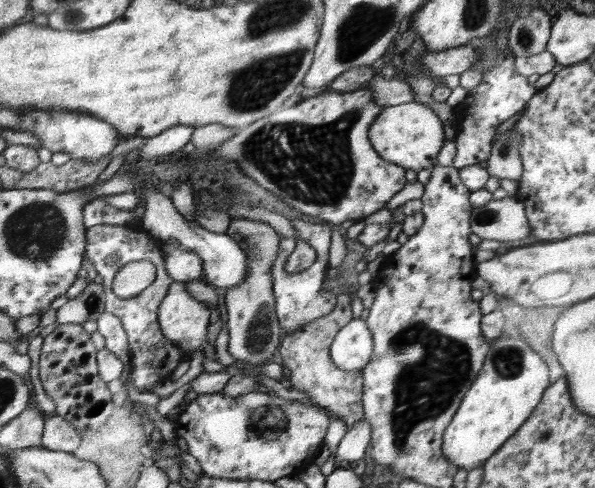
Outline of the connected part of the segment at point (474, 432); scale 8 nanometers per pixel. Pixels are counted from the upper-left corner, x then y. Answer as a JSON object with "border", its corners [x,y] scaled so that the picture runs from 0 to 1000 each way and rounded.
{"border":[[[840,691],[827,701],[827,717],[820,719],[813,750],[807,756],[795,789],[780,809],[773,838],[766,840],[760,863],[750,875],[745,900],[746,936],[783,965],[803,957],[810,959],[815,953],[815,945],[827,936],[844,916],[844,910],[850,908],[850,902],[864,891],[884,865],[884,859],[894,850],[894,842],[911,820],[913,803],[924,791],[921,748],[882,697]]]}

